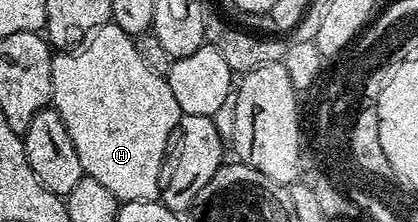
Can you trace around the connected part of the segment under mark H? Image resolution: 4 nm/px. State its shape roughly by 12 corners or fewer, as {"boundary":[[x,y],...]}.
{"boundary":[[115,23],[52,58],[78,163],[154,201],[182,114]]}

